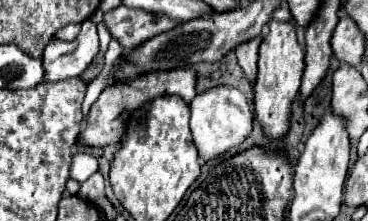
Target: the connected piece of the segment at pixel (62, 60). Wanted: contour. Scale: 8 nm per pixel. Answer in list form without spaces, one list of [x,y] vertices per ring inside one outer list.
[[[85,21],[81,33],[75,41],[59,41],[53,39],[47,45],[47,51],[43,53],[43,67],[45,67],[45,81],[59,83],[61,79],[79,77],[93,57],[99,51],[99,39],[97,39],[97,25]]]

